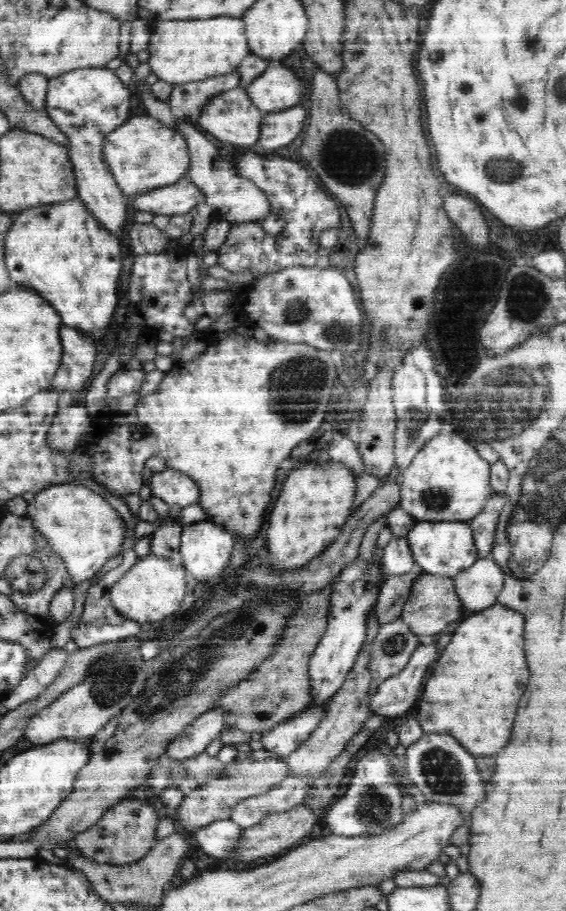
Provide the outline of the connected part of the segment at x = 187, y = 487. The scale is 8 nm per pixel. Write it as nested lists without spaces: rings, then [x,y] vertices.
[[[171,469],[154,473],[150,477],[151,495],[170,507],[183,509],[198,504],[198,485],[186,474]]]

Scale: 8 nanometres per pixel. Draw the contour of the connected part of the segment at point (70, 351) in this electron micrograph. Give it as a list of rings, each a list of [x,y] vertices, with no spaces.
[[[61,324],[62,358],[57,374],[51,382],[51,390],[55,392],[82,392],[86,384],[92,380],[96,353],[91,337]]]

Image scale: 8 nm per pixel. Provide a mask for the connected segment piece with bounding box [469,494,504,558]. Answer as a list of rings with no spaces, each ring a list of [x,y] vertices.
[[[494,494],[481,513],[469,522],[478,558],[490,558],[503,505],[504,496]]]

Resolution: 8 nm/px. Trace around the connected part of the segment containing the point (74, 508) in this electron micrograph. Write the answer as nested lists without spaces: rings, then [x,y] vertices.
[[[67,483],[36,493],[34,500],[28,503],[26,517],[63,561],[74,584],[93,578],[110,558],[123,552],[128,527],[110,501],[82,485]]]

